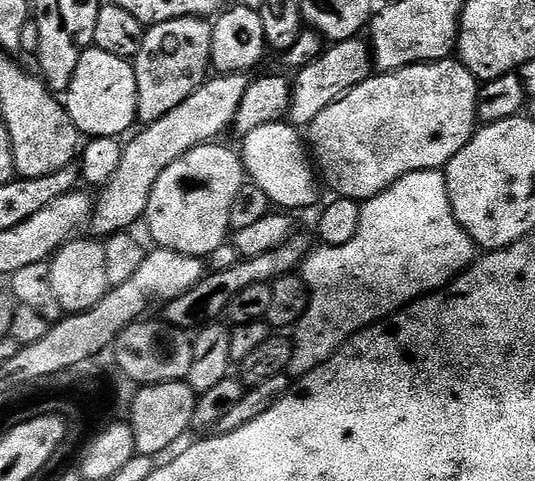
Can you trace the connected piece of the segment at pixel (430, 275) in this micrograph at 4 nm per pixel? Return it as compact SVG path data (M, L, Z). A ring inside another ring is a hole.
M440 170L406 174L382 194L363 201L358 234L354 234L346 246L320 246L317 249L317 252L316 249L309 251L302 265L302 275L308 286L308 309L294 332L290 372L296 378L313 372L319 364L325 364L346 341L368 325L391 317L405 306L447 288L478 259L475 242L454 218L446 178Z

